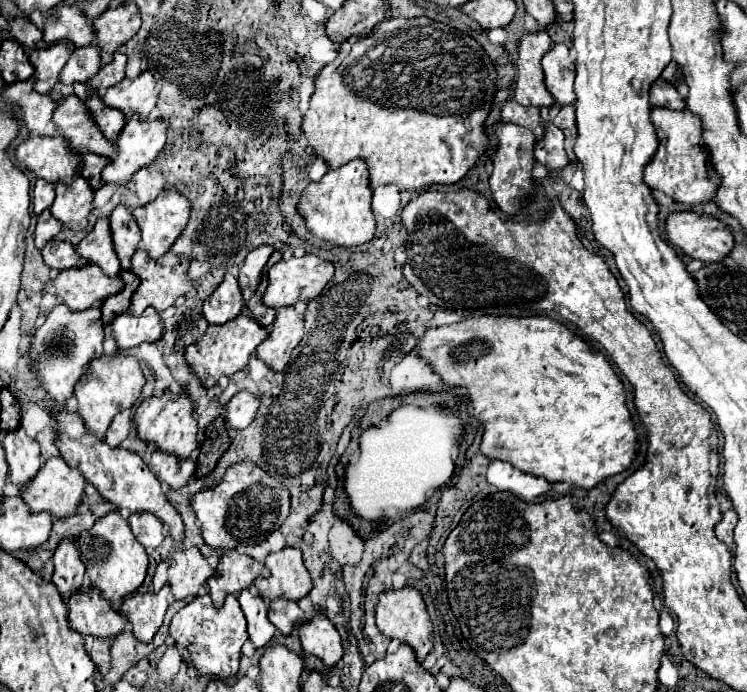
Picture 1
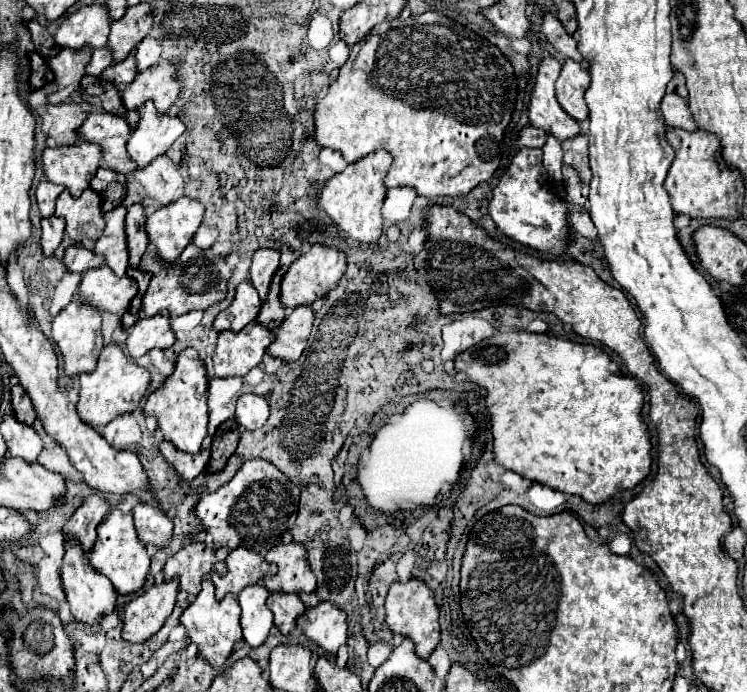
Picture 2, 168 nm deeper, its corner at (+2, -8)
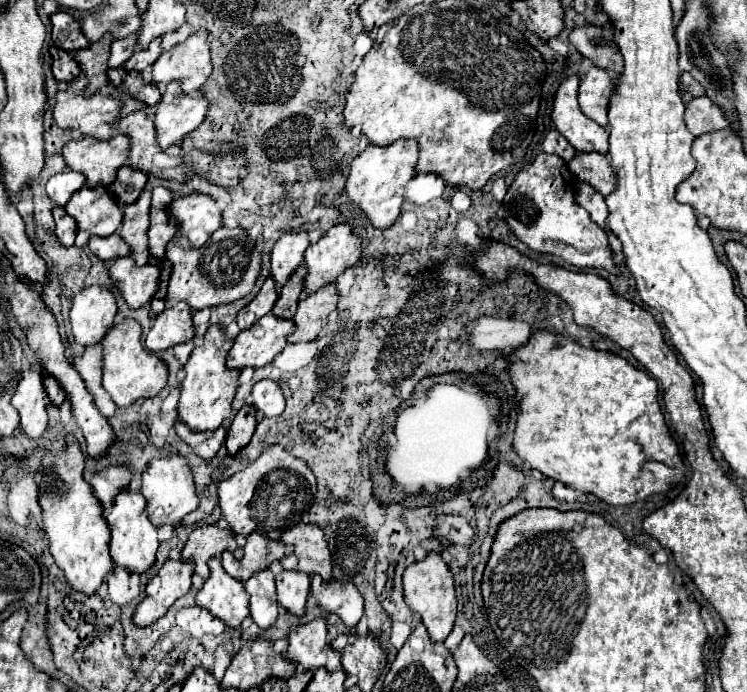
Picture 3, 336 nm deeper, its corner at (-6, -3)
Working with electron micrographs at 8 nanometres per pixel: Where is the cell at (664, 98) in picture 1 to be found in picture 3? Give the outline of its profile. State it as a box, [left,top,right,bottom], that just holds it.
[686,95,730,137]

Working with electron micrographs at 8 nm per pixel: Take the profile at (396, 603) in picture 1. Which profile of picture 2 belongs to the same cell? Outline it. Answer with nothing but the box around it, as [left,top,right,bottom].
[386,578,440,660]

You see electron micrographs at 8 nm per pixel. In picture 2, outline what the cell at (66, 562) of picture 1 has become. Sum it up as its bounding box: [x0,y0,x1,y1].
[62,496,110,554]

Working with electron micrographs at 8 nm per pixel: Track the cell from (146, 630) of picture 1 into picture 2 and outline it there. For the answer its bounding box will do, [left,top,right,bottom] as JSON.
[122,580,178,644]

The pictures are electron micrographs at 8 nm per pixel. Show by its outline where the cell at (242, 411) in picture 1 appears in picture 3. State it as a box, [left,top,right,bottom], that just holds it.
[252,379,284,417]

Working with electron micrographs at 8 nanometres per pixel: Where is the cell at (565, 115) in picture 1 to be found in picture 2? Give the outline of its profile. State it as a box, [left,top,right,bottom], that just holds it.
[562,134,590,184]

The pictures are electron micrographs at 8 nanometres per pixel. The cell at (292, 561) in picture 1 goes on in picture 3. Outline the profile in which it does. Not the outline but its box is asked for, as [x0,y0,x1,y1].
[282,523,332,581]

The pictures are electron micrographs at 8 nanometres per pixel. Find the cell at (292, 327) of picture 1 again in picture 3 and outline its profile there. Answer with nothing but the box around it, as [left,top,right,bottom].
[290,283,338,343]

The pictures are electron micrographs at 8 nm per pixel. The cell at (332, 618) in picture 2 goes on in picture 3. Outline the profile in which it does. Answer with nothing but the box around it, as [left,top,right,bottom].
[314,581,364,627]

